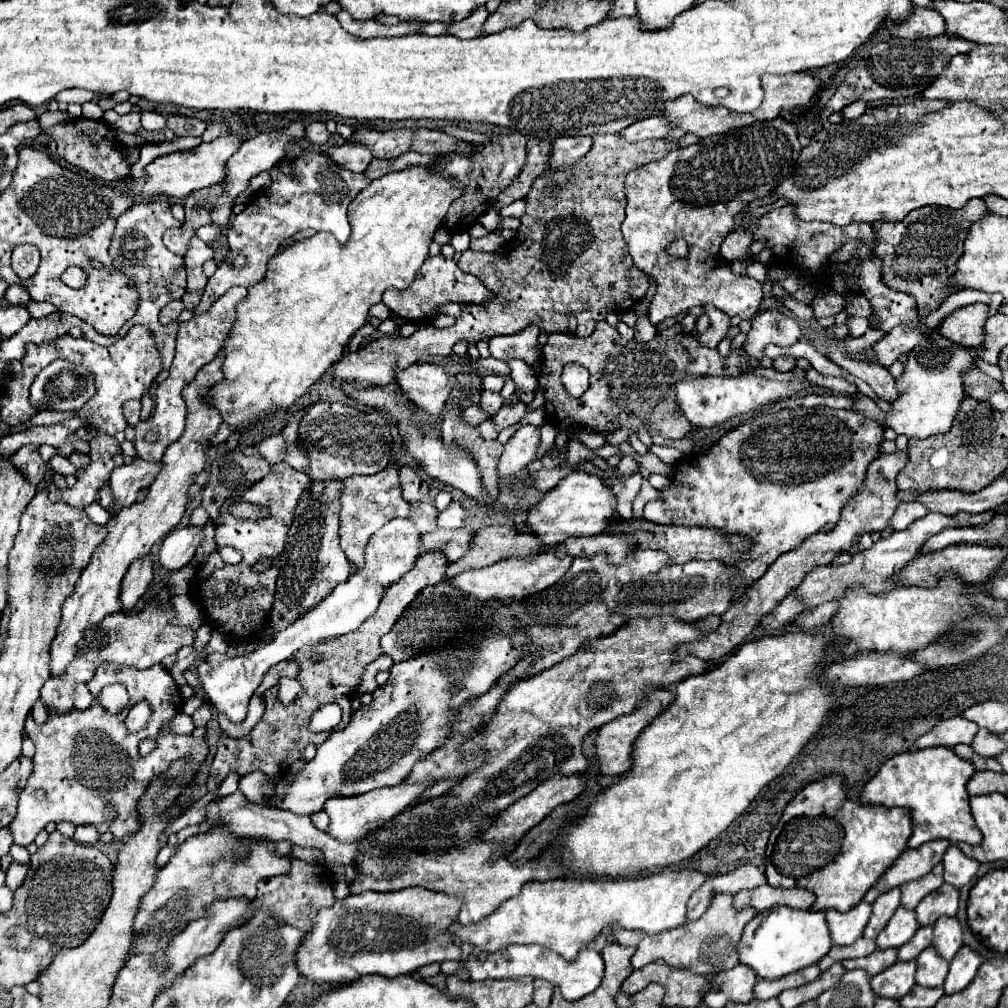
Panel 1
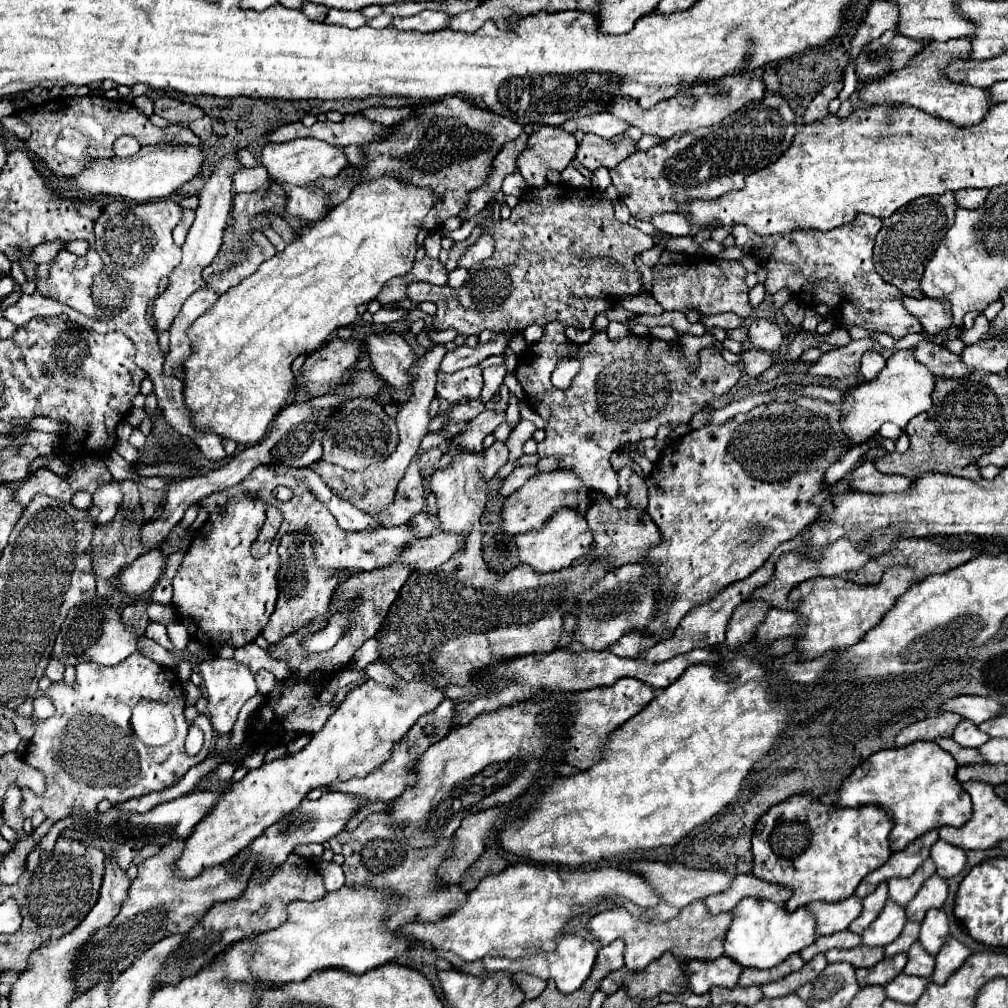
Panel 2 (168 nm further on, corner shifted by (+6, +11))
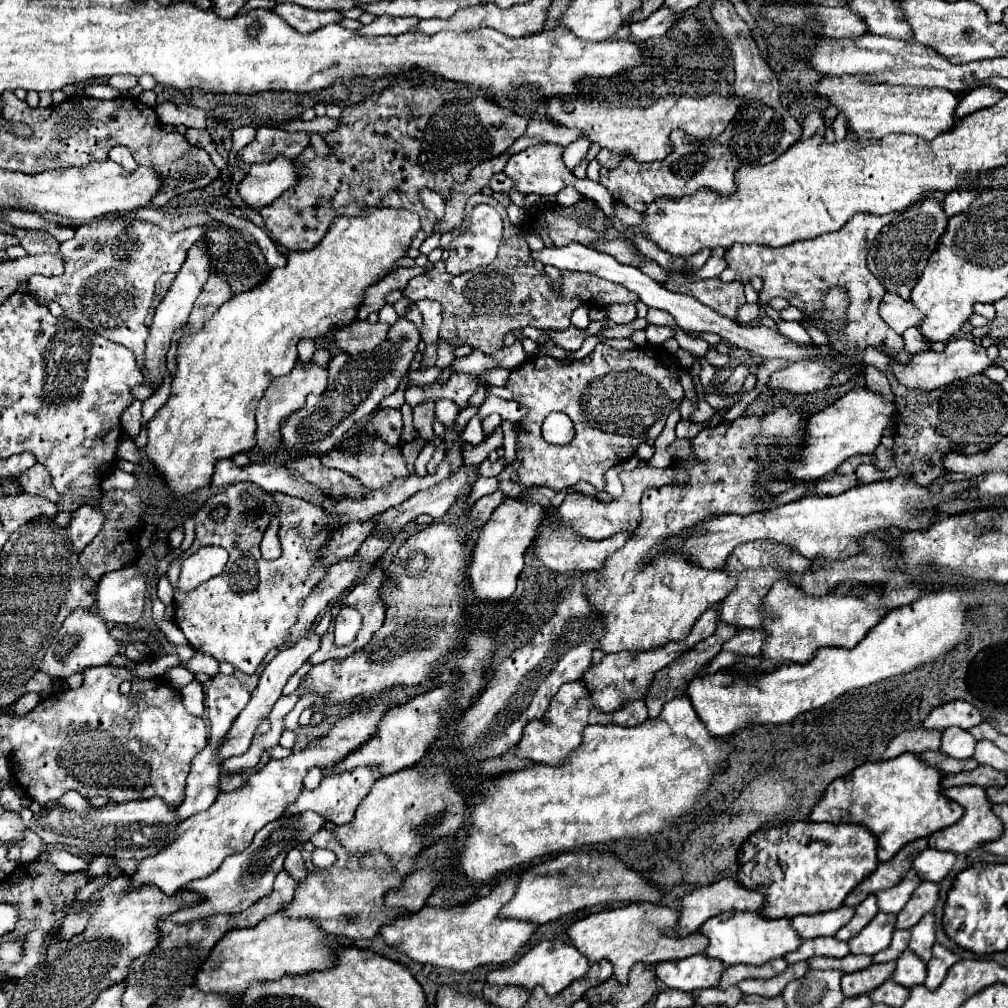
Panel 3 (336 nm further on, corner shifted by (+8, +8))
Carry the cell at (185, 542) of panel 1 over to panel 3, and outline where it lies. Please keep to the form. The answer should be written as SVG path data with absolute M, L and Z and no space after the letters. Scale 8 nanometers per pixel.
M125 566L101 576L97 582L95 608L105 622L135 624L143 614L145 592L147 578L137 566Z

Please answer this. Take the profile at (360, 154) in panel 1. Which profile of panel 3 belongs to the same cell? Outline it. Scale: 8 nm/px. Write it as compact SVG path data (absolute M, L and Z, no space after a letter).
M277 156L269 164L253 164L247 176L241 180L237 192L249 208L261 210L279 198L285 190L293 188L297 180L299 174L293 160Z

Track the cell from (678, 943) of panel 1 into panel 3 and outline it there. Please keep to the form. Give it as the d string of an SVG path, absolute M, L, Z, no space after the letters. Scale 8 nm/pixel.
M647 902L627 904L611 910L603 910L597 914L589 914L583 920L577 920L569 926L567 934L571 938L571 944L589 958L589 962L609 960L613 964L613 976L617 982L625 984L627 974L633 964L657 964L663 960L681 960L689 958L693 954L703 954L707 946L707 938L699 932L693 932L689 936L667 936L665 932L671 930L677 924L677 910L671 910L667 906L653 906Z

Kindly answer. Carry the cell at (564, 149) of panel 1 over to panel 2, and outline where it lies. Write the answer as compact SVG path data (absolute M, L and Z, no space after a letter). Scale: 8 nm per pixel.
M539 127L529 135L527 149L519 155L519 173L527 179L529 187L547 183L549 171L563 171L575 157L577 139L561 127Z

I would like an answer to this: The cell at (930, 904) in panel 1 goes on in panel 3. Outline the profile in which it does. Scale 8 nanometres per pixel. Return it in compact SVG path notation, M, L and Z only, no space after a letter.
M921 882L919 888L911 894L911 900L897 914L895 928L915 926L927 912L931 912L935 908L937 898L939 898L939 886L935 882Z

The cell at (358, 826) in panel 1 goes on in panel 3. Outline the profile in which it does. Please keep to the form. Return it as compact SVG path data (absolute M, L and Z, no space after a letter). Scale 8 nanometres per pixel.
M305 812L301 816L279 818L275 822L269 822L263 830L259 830L255 834L253 842L247 846L245 852L225 858L223 864L219 866L219 870L215 870L211 876L189 882L183 890L197 894L199 902L195 906L181 908L171 916L165 916L165 920L171 920L175 924L189 924L193 920L207 918L213 914L239 914L239 912L247 910L259 898L269 894L269 890L273 890L273 880L281 872L287 852L299 844L305 844L315 832L319 832L323 828L323 824L325 824L325 818L319 814L313 814L313 812Z

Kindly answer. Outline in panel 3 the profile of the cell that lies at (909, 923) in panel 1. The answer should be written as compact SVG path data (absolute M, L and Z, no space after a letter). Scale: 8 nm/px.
M877 912L877 916L855 936L849 940L851 954L877 954L885 950L891 942L895 930L895 916Z

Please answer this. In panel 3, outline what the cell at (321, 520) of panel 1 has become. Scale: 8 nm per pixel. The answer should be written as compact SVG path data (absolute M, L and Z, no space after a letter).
M311 628L305 638L301 638L295 646L291 646L291 648L279 652L279 654L267 664L265 672L261 674L261 680L259 680L257 690L251 694L251 700L249 700L249 704L245 706L245 710L241 710L241 714L237 716L237 722L233 722L233 730L229 730L229 738L225 738L225 746L221 746L221 762L227 760L227 758L231 758L231 756L239 756L239 754L245 754L245 752L247 752L247 748L249 748L249 744L251 744L251 738L253 738L253 734L255 734L255 728L269 716L273 704L281 698L281 690L283 690L283 686L287 684L287 680L289 680L289 678L303 666L303 662L307 662L309 656L319 648L319 640L321 640L321 638L315 634L315 628Z

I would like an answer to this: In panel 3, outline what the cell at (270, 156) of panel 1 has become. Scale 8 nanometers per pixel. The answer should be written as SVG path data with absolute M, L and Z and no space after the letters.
M197 240L195 246L189 250L187 260L183 262L181 270L177 272L177 278L173 282L173 286L169 288L169 292L165 294L165 298L161 300L161 304L157 306L153 324L149 328L149 338L147 338L147 350L145 350L145 370L149 370L149 374L153 374L153 378L157 378L157 382L163 382L169 372L165 366L165 356L171 344L171 338L175 334L175 330L179 330L181 326L187 324L191 308L195 298L199 296L199 292L203 290L205 280L209 278L209 254L207 254L207 244L205 240Z

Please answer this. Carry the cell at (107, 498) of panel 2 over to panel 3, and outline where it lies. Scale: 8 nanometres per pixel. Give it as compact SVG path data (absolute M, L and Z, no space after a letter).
M81 506L77 512L73 512L73 518L67 526L67 534L77 554L81 554L83 548L97 536L103 522L105 522L105 516L101 514L99 508L93 508L93 506Z

